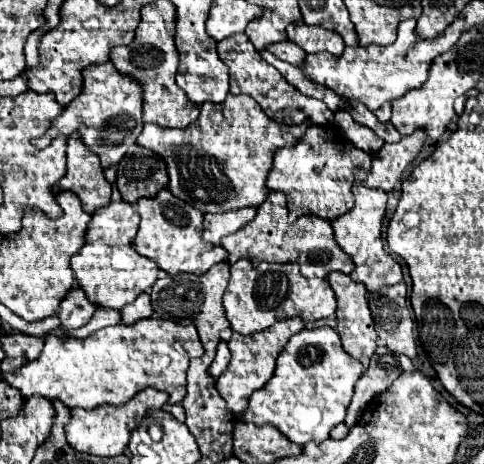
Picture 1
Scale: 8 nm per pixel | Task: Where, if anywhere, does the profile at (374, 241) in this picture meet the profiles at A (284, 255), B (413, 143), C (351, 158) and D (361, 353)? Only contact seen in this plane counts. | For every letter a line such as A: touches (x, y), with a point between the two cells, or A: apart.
A: touches (340, 248)
B: touches (371, 187)
C: touches (353, 202)
D: touches (359, 282)

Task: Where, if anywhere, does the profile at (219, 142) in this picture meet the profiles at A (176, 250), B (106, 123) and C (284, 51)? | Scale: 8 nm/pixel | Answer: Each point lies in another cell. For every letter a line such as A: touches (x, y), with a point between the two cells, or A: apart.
A: touches (185, 201)
B: touches (139, 133)
C: apart

